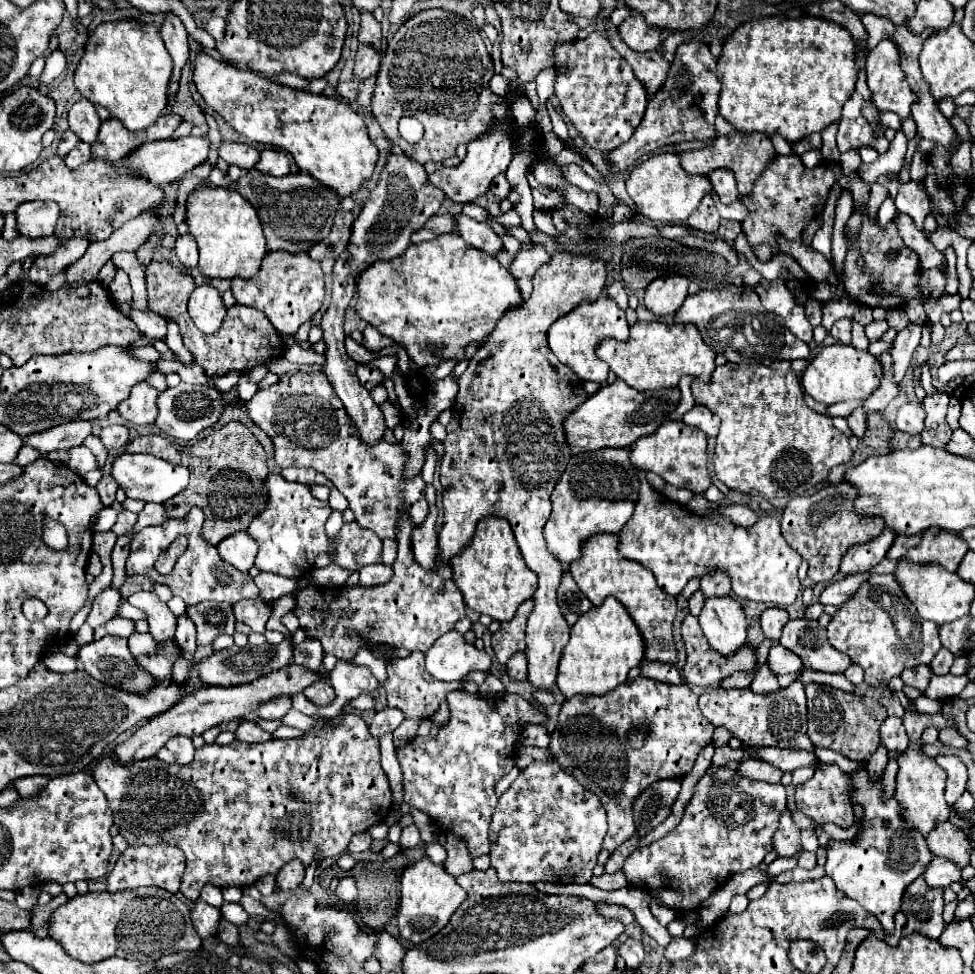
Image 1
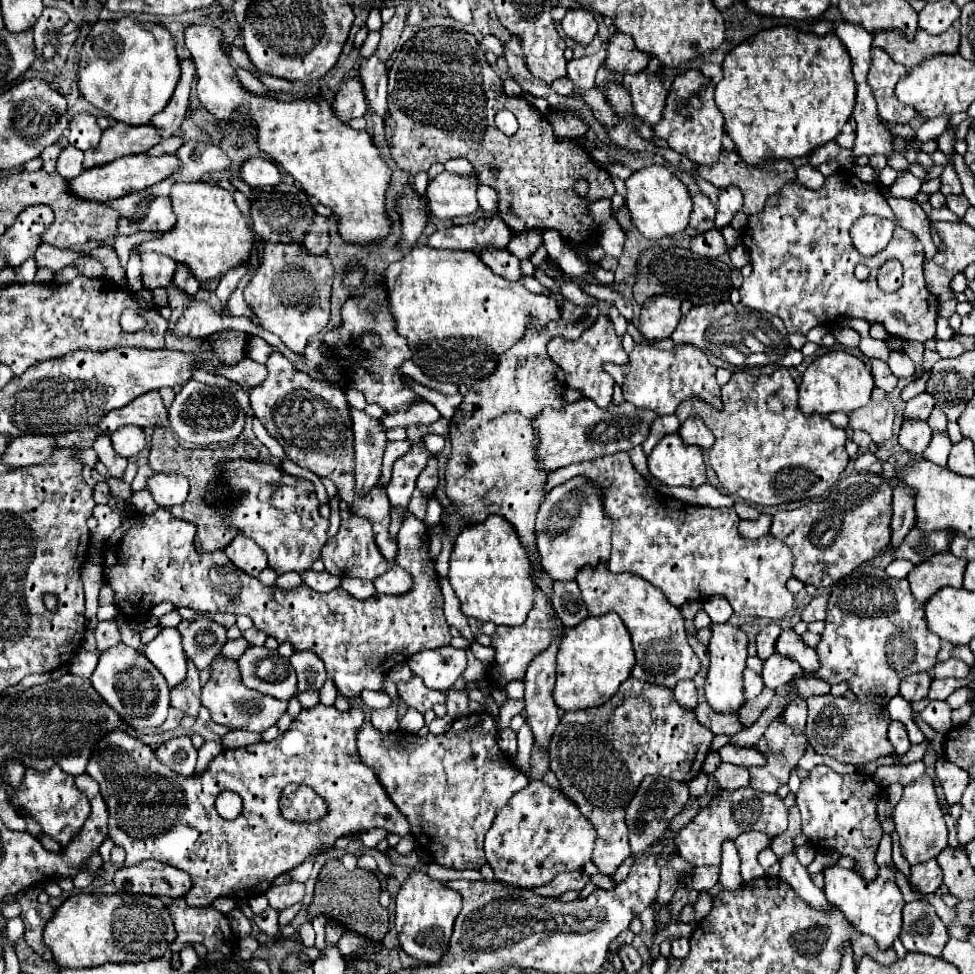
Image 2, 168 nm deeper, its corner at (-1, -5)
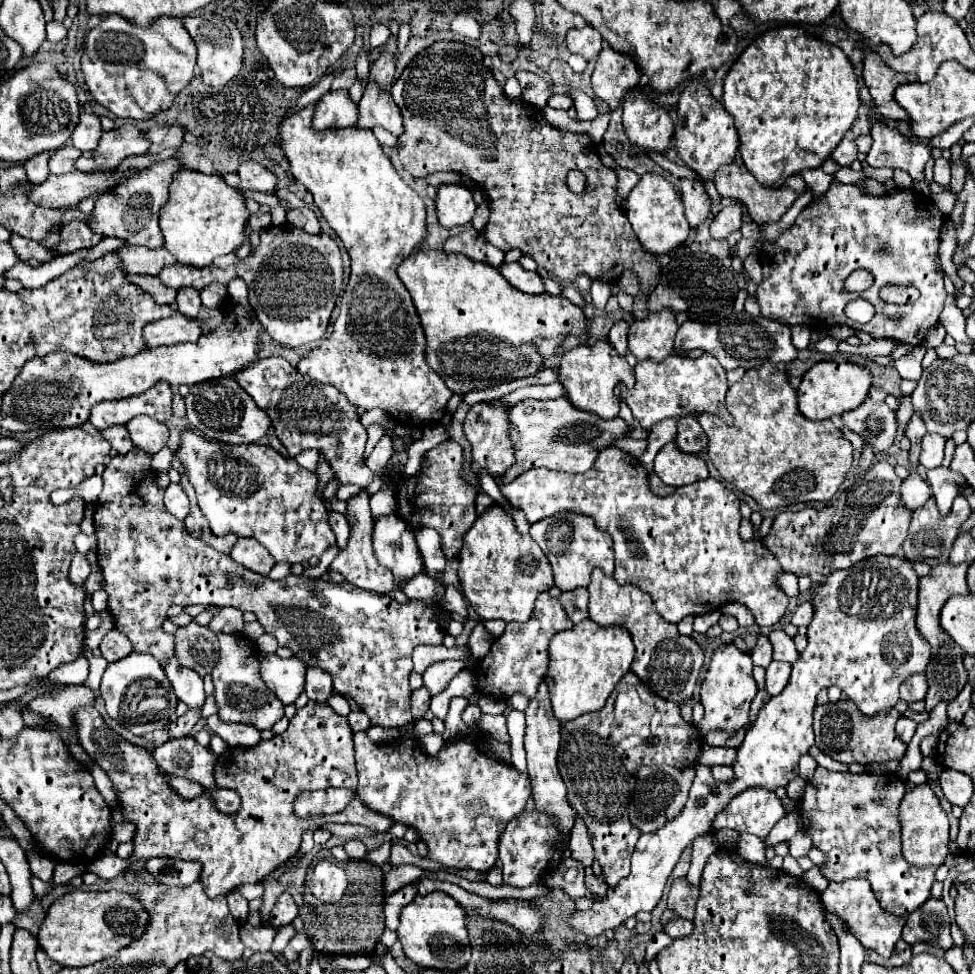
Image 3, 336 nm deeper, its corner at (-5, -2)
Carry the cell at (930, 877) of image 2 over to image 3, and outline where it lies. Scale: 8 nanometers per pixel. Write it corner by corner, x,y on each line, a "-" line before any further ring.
816,768
800,800
800,820
812,838
814,848
824,852
820,872
830,882
866,878
880,906
894,916
906,918
930,898
936,866
918,868
904,860
901,852
901,826
898,806
906,784
898,774
852,774

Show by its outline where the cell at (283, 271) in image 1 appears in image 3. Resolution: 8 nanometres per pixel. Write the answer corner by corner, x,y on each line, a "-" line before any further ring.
280,224
262,230
260,244
244,260
231,253
215,258
206,268
174,264
160,272
160,280
176,290
188,286
202,290
212,282
227,286
236,277
246,282
248,302
264,330
282,346
300,348
318,342
328,328
342,284
342,256
336,240
326,232
306,234
290,224

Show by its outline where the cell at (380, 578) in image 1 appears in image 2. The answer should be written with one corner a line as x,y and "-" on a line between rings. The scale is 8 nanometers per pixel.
398,565
390,567
382,577
374,579
372,583
376,587
376,593
386,593
386,595
402,595
412,585
410,575
402,567
398,567

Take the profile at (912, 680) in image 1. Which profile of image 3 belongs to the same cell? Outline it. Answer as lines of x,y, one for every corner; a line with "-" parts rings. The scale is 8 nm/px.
914,674
910,678
906,678
906,682
902,682
900,686
900,698
904,702
918,702
918,700
924,700
926,696
926,676
924,674

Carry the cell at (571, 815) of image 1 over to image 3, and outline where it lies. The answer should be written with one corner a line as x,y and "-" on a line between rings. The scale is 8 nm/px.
524,810
506,830
500,838
500,862
502,862
502,874
504,884
524,888
534,882
538,882
542,870
548,866
550,856
554,854
554,842
560,838
558,828
554,826
552,818
538,816
536,810

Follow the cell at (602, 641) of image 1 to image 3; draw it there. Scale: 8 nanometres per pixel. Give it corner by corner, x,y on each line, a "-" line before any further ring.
588,618
588,620
582,620
580,624
572,626
570,630
556,634
550,640
548,652
550,652
550,664
548,664
548,672
546,672
546,682
548,682
548,690
550,690
552,712
560,722
570,722
586,712
596,712
596,710
604,708
614,686
620,682
620,678
626,672
630,672
630,662
634,658
634,644
630,642
630,634
626,634
626,630
622,630
622,626
604,628

